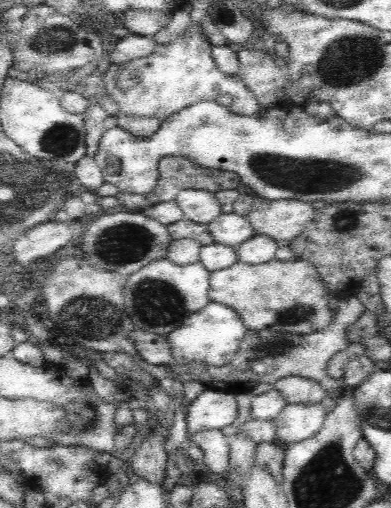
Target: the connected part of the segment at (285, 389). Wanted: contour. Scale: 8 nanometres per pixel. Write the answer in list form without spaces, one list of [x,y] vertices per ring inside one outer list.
[[[288,376],[279,379],[274,387],[284,396],[287,404],[315,404],[326,397],[326,389],[310,378]]]

